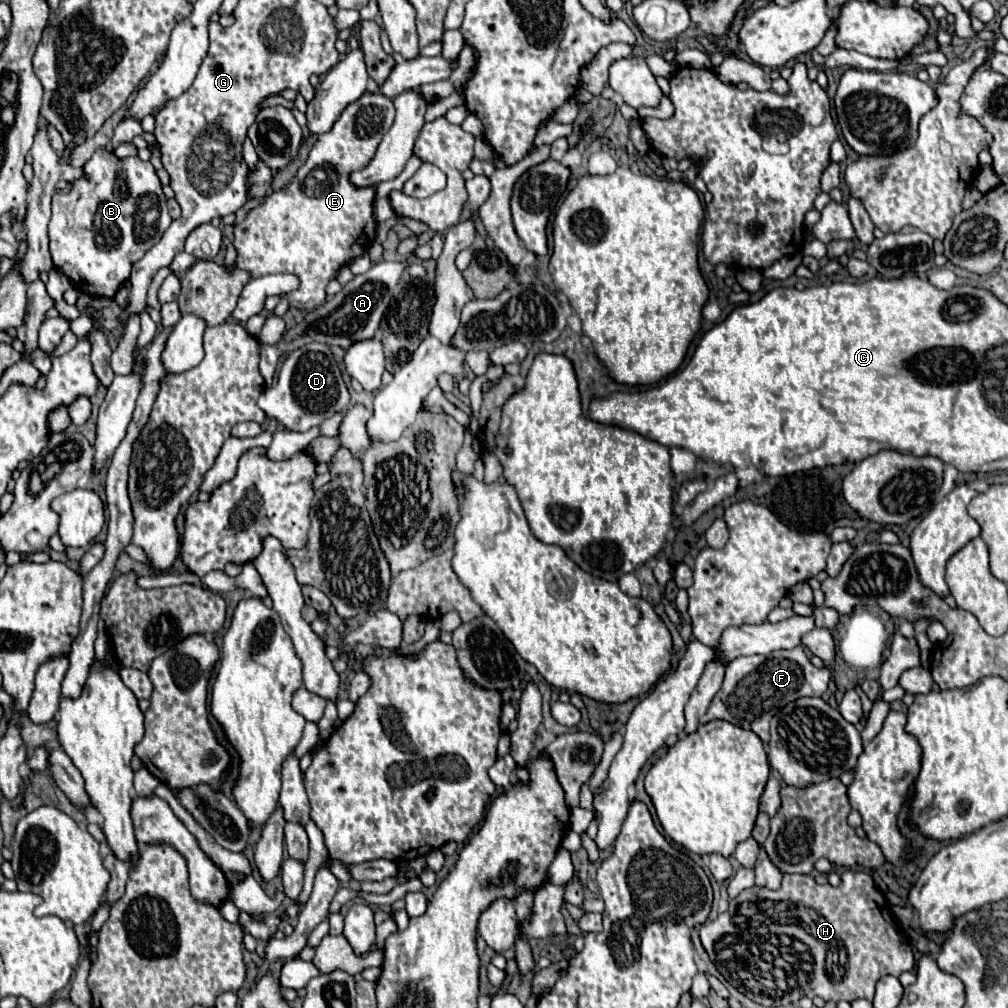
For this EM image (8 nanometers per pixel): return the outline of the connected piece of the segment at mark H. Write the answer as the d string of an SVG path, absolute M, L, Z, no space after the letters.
M844 871L838 887L818 885L810 875L786 873L782 887L770 891L764 887L750 887L732 899L730 909L714 921L700 927L700 941L708 951L716 969L740 993L760 1005L798 1005L800 995L822 997L824 1001L872 1001L872 987L884 975L900 975L912 971L916 961L910 943L896 925L890 907L866 871Z

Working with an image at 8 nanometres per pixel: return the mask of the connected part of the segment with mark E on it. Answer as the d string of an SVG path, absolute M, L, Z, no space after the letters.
M366 91L358 101L350 103L332 129L324 135L320 135L310 151L308 161L304 167L298 169L296 177L290 185L274 191L260 203L258 207L250 209L246 219L234 225L234 247L238 251L238 265L240 269L248 269L252 277L262 277L268 273L294 273L300 277L300 287L292 293L288 293L290 307L314 311L320 307L326 299L326 283L336 277L340 265L348 263L356 255L362 255L364 249L370 247L376 233L376 223L372 217L372 199L374 199L374 187L358 189L348 183L348 173L352 169L363 169L375 155L380 139L384 133L388 133L392 121L394 121L394 103L390 97L376 95Z

